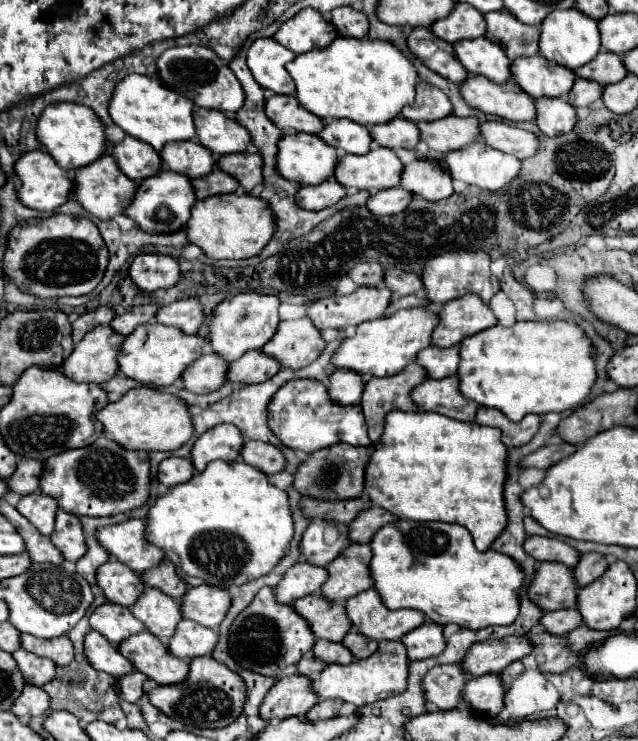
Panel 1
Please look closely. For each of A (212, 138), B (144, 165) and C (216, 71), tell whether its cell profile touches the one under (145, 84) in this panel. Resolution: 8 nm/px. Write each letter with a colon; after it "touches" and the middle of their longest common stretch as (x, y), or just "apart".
A: touches (194, 123)
B: touches (145, 141)
C: touches (175, 89)

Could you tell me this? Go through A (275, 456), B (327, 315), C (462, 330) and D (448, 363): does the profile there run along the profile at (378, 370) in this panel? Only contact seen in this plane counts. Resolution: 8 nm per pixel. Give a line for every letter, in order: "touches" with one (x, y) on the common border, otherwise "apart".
A: apart
B: touches (370, 320)
C: touches (433, 328)
D: touches (421, 350)

